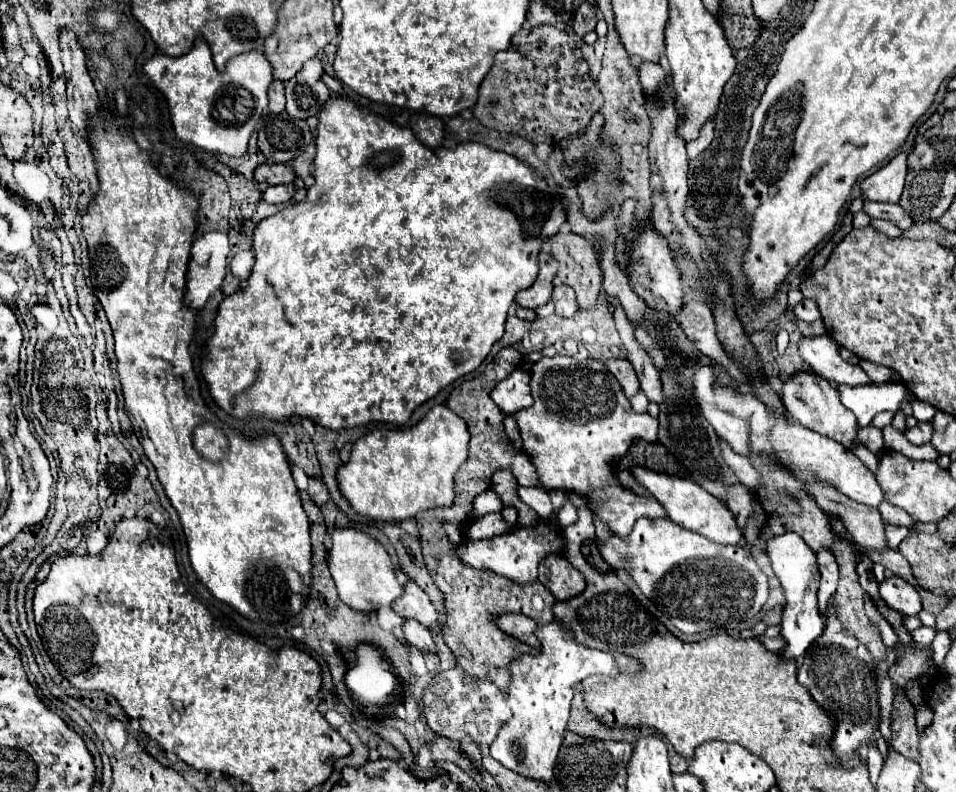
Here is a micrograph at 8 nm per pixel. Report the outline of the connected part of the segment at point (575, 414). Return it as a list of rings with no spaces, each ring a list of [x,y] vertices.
[[[554,355],[554,357],[542,357],[534,367],[530,369],[530,389],[534,397],[534,405],[528,409],[522,409],[514,413],[514,421],[520,427],[520,435],[524,441],[524,453],[530,457],[530,461],[536,467],[538,479],[546,485],[546,489],[564,489],[582,495],[590,503],[596,505],[598,517],[608,523],[608,527],[616,535],[628,535],[640,517],[666,517],[666,511],[662,505],[658,505],[652,497],[638,497],[626,489],[622,489],[616,483],[616,477],[612,473],[612,459],[624,457],[630,449],[634,439],[646,439],[656,441],[658,433],[658,419],[652,419],[648,413],[638,415],[632,411],[630,401],[622,395],[620,383],[610,375],[606,365],[596,359],[576,361],[574,357]]]

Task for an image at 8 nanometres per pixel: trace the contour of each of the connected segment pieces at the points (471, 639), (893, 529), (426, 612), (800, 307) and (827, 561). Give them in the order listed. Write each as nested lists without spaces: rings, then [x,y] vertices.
[[[420,527],[420,543],[426,567],[436,587],[446,597],[448,621],[442,629],[442,635],[446,645],[454,653],[458,667],[462,667],[476,679],[486,679],[488,683],[498,685],[506,695],[506,687],[510,685],[510,663],[514,661],[514,657],[524,653],[536,655],[538,649],[532,649],[530,645],[504,635],[492,621],[502,613],[540,613],[540,607],[552,607],[556,603],[552,593],[540,581],[516,585],[510,579],[504,579],[490,571],[478,571],[462,565],[460,559],[454,557],[454,545],[448,543],[442,527]]]
[[[892,523],[886,525],[886,537],[888,537],[888,547],[890,547],[890,549],[896,549],[898,543],[900,543],[906,535],[908,535],[908,529],[906,529],[906,527],[902,527],[902,525],[892,525]]]
[[[408,579],[406,587],[404,587],[404,595],[392,603],[392,609],[406,621],[406,619],[416,619],[418,623],[422,623],[424,627],[432,629],[434,625],[438,625],[438,611],[434,609],[432,601],[428,599],[428,595],[414,583]]]
[[[802,299],[802,301],[794,307],[794,315],[796,315],[798,321],[806,321],[806,323],[812,323],[812,321],[820,319],[818,305],[816,305],[812,299]]]
[[[818,551],[816,559],[818,559],[820,575],[822,575],[820,589],[818,589],[817,594],[818,605],[820,614],[824,616],[830,597],[836,593],[836,585],[838,585],[838,563],[836,563],[834,555],[830,555],[830,551]]]

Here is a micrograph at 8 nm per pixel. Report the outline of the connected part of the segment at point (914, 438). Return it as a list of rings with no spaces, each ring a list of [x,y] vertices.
[[[918,423],[914,429],[906,429],[904,437],[910,443],[914,443],[914,445],[930,443],[930,439],[932,439],[932,425],[930,423]]]

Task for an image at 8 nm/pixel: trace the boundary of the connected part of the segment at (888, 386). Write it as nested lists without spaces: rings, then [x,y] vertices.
[[[870,383],[870,387],[840,385],[840,401],[856,415],[858,425],[870,425],[872,417],[880,411],[898,411],[904,401],[914,397],[902,383]]]

